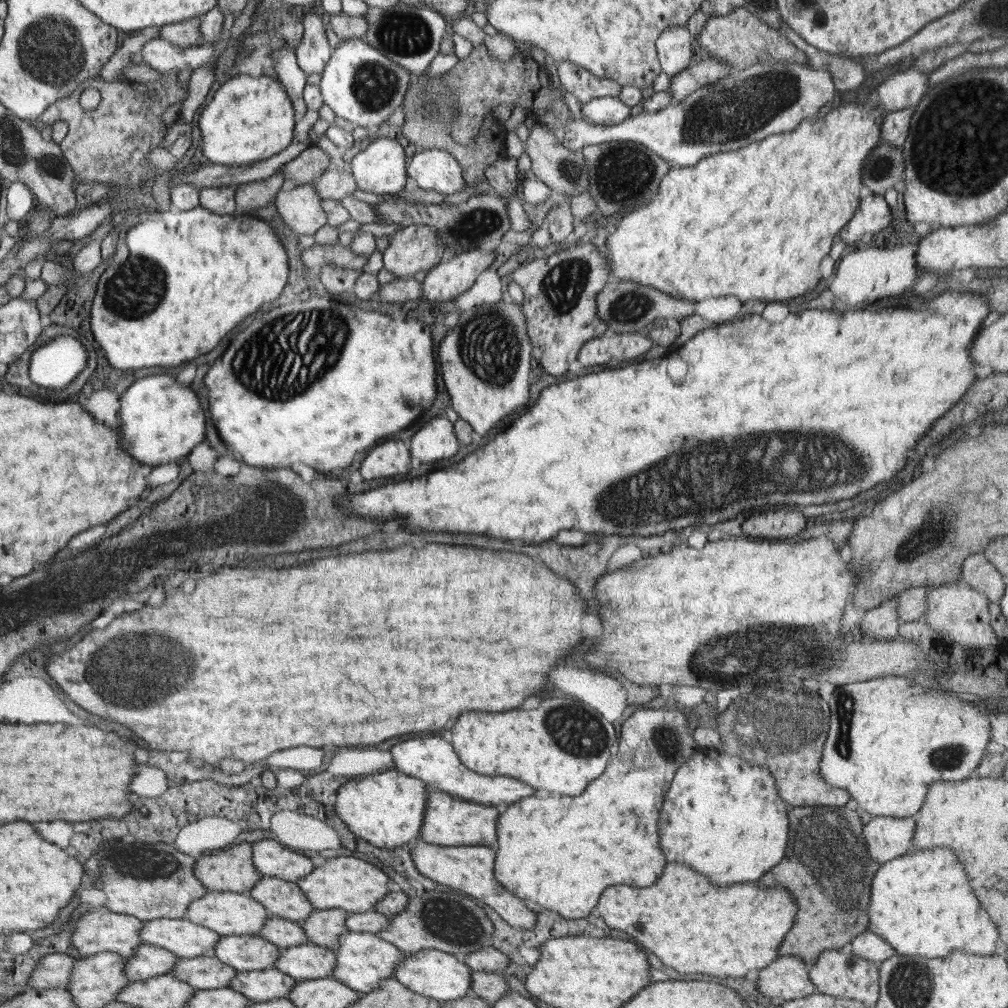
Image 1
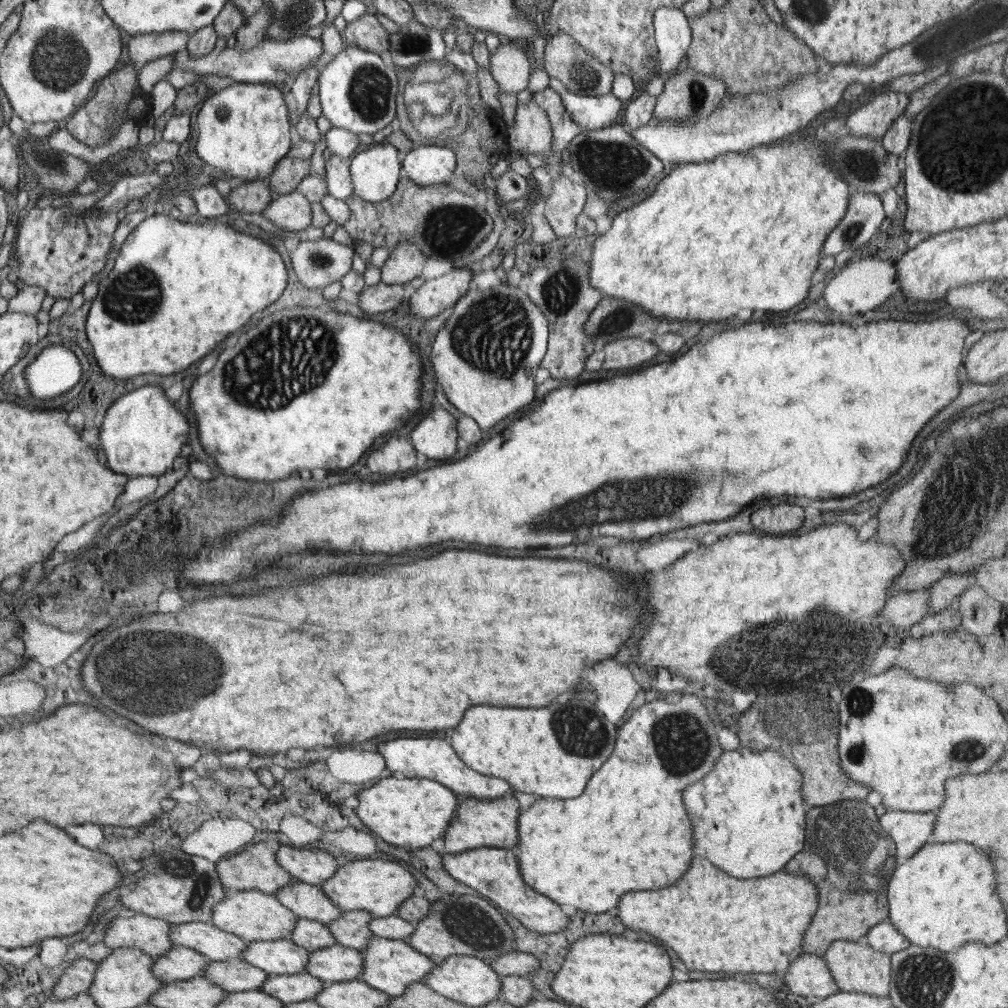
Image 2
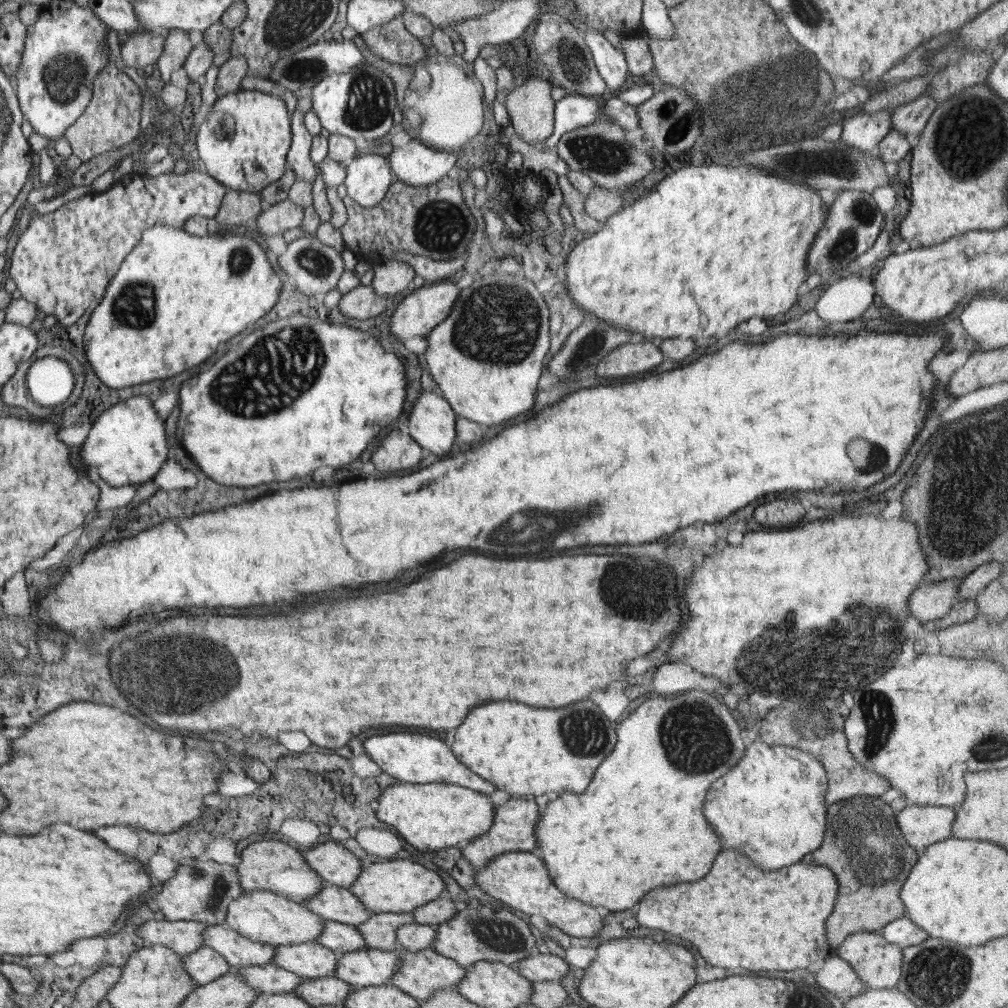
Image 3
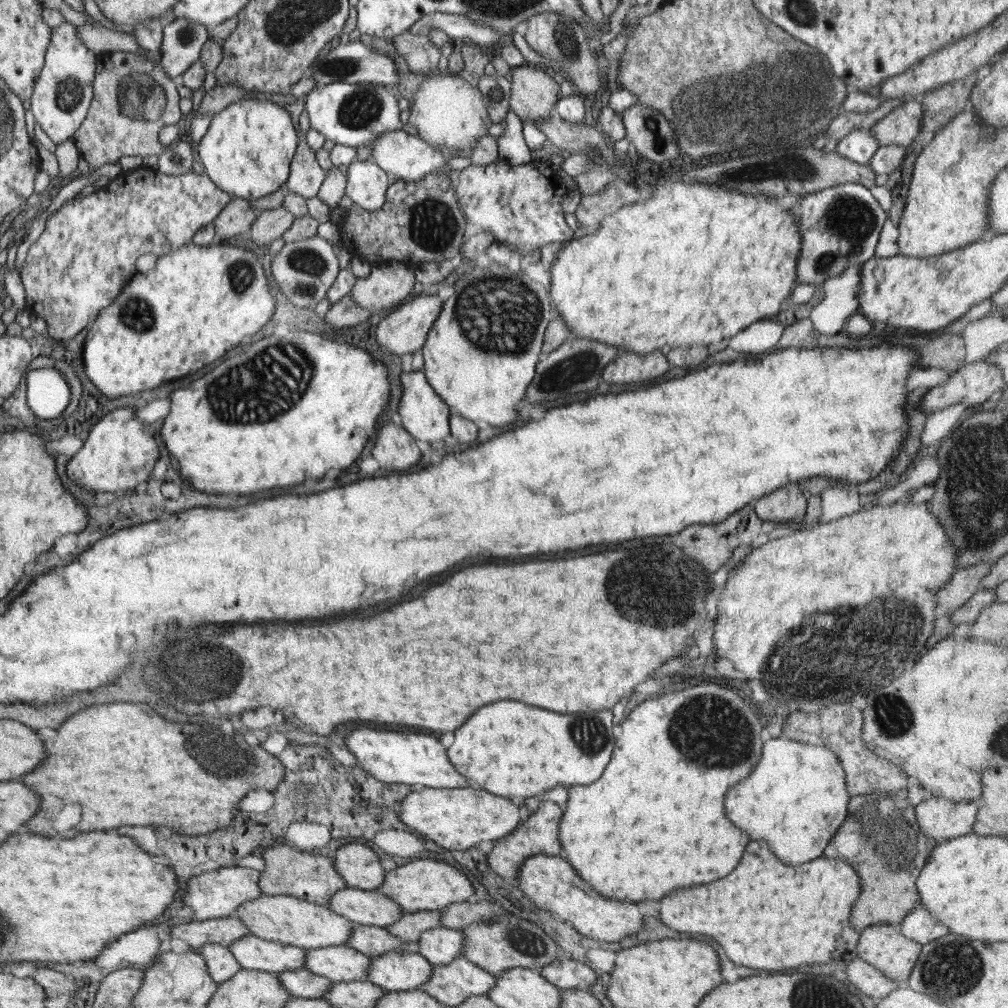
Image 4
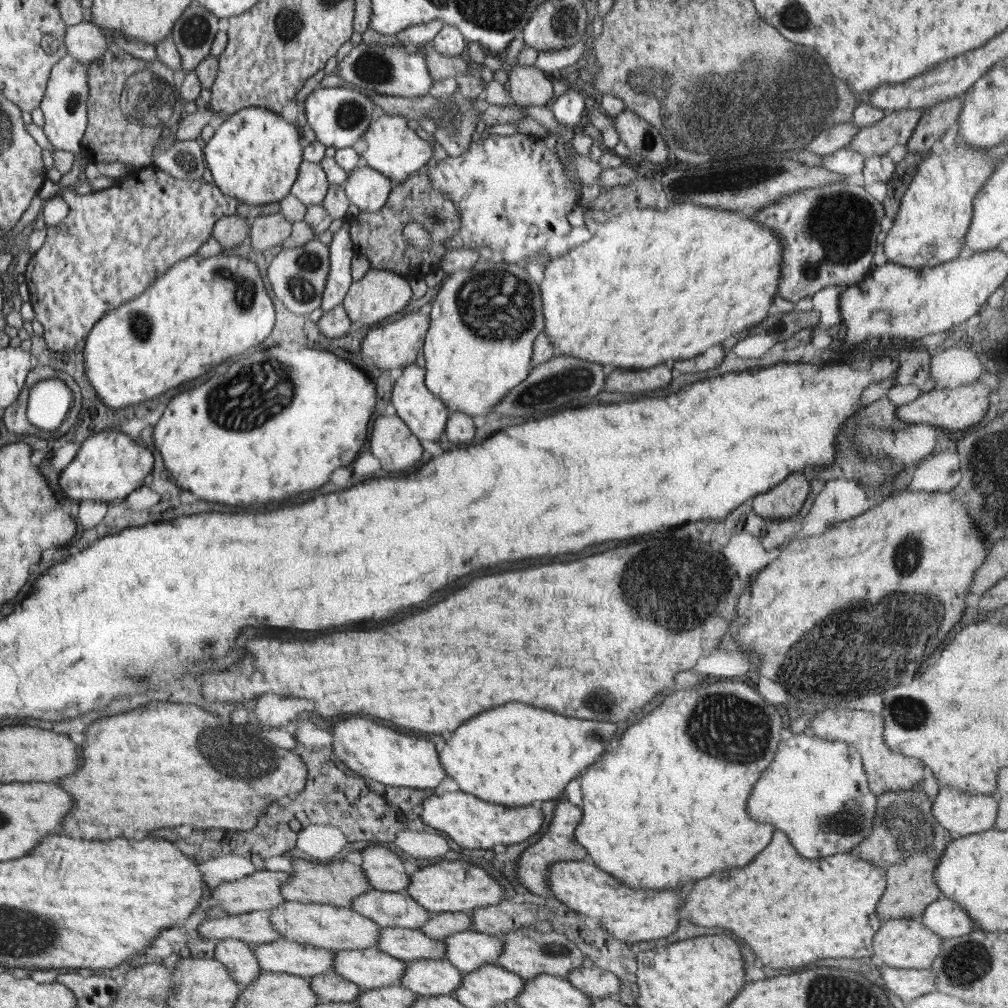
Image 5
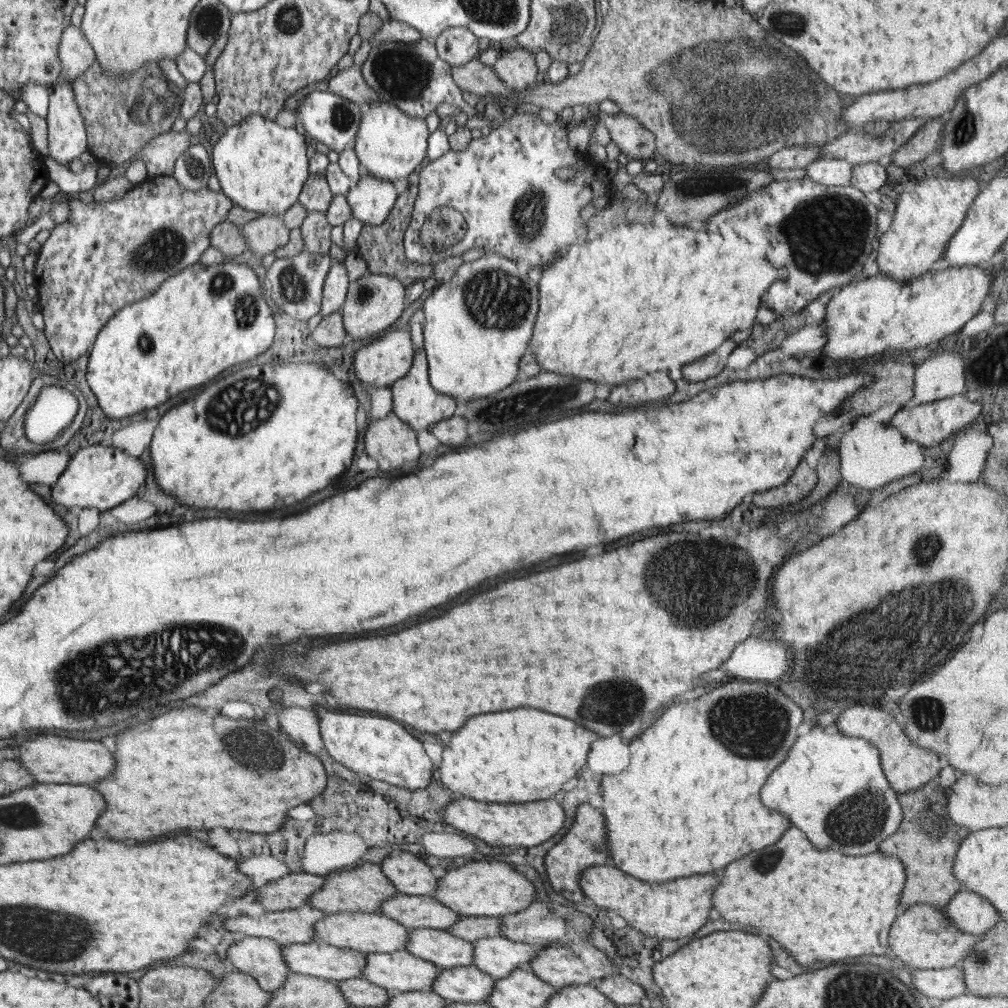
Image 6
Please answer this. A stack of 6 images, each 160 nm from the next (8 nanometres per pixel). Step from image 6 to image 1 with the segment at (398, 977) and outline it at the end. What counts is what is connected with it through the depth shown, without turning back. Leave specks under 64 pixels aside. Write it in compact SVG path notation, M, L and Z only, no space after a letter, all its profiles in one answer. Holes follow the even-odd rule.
M224 935L212 956L242 973L274 968L274 964L281 959L282 951L260 935Z

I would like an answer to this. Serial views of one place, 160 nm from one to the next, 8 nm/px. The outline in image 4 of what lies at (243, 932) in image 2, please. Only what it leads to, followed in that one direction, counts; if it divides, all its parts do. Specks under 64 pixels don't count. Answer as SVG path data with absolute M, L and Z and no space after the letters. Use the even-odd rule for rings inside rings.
M264 895L249 900L238 907L233 916L242 920L252 935L264 940L304 949L318 949L345 945L353 933L355 923L337 915L327 905L301 901L293 896Z

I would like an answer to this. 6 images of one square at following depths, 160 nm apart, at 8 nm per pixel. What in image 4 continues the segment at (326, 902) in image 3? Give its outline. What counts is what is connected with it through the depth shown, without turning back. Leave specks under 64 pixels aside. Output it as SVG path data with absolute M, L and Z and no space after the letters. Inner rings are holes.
M346 886L332 895L327 906L355 924L373 927L390 926L404 915L398 903L377 889L360 890Z

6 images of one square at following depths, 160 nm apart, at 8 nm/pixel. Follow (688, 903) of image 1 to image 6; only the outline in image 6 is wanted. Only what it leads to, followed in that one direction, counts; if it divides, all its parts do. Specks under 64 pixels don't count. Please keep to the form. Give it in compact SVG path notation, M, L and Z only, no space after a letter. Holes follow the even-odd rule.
M790 827L776 844L750 852L730 864L722 884L713 892L715 915L728 922L760 928L800 964L834 962L844 958L889 955L888 937L892 924L901 913L900 893L907 877L905 864L895 856L876 851L862 856L842 854L836 849L818 850L796 827Z

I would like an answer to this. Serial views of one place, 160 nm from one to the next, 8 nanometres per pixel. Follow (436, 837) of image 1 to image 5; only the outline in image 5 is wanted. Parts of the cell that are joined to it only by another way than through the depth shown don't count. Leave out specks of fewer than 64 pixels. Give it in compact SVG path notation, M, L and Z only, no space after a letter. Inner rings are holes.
M560 800L552 818L552 824L548 824L546 833L519 856L519 860L517 860L519 880L533 894L545 898L553 896L553 892L547 883L549 866L552 863L579 861L581 858L586 858L587 850L575 839L575 828L580 824L582 817L582 807L570 803L568 800Z

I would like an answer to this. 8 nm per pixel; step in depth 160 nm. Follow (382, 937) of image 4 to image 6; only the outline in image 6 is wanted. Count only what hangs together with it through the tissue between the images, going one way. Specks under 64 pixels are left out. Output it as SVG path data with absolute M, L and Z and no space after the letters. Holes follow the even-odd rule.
M410 929L404 949L441 968L471 966L474 957L472 943L447 930Z

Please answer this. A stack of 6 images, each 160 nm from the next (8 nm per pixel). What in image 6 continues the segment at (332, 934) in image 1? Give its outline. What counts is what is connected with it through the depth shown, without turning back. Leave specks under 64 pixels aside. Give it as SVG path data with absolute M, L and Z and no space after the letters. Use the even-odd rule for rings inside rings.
M461 915L459 922L447 928L447 931L470 941L470 943L474 943L475 940L482 937L500 936L502 931L499 932L499 924L501 924L499 917Z

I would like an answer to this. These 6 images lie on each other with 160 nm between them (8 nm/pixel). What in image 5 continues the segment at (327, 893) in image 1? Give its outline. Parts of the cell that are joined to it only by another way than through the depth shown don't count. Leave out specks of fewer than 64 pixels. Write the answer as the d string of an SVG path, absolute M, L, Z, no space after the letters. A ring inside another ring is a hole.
M440 861L428 865L411 874L410 886L405 891L418 904L432 913L440 912L473 912L475 908L500 903L506 889L498 883L480 864L470 862Z

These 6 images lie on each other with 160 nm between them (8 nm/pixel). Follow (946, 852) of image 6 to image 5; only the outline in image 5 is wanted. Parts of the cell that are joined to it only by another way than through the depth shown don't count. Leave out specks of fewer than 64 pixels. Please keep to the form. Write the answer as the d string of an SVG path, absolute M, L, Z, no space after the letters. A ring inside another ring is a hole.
M924 777L910 788L888 790L874 796L877 796L877 808L880 809L877 811L878 820L875 823L878 826L860 844L850 848L849 853L886 871L887 887L876 907L880 920L919 917L929 904L942 898L933 874L953 838L933 816L934 800L925 793Z

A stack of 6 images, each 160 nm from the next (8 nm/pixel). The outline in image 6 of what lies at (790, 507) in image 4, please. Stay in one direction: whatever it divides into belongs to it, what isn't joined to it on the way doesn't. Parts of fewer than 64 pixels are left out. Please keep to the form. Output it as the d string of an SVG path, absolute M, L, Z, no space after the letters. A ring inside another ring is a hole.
M802 459L795 472L782 486L771 490L756 493L753 504L770 514L771 506L782 506L782 504L795 503L804 500L818 481L817 472L810 468L806 459Z

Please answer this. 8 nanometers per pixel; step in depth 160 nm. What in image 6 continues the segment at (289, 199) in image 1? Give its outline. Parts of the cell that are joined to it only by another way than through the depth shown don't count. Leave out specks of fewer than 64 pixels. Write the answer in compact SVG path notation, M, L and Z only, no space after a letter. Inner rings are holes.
M274 214L260 215L242 226L245 241L251 251L261 258L275 252L289 241L289 229L285 222Z

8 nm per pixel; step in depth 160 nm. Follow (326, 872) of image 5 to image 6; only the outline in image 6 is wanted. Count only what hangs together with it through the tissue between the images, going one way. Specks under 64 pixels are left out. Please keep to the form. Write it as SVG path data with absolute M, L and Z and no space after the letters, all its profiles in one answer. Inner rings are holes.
M369 861L356 865L355 868L322 877L325 878L323 887L316 890L312 896L309 896L307 904L328 913L376 913L378 910L381 910L381 904L385 900L400 893L382 872L380 864L370 864Z

